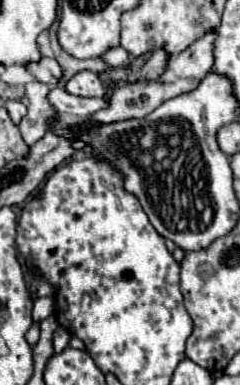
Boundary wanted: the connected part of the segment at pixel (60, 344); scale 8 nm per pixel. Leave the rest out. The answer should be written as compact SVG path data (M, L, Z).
M58 327L58 329L54 331L54 339L52 339L54 351L56 351L56 353L62 353L62 351L68 347L68 341L70 341L70 333L68 333L64 327Z

